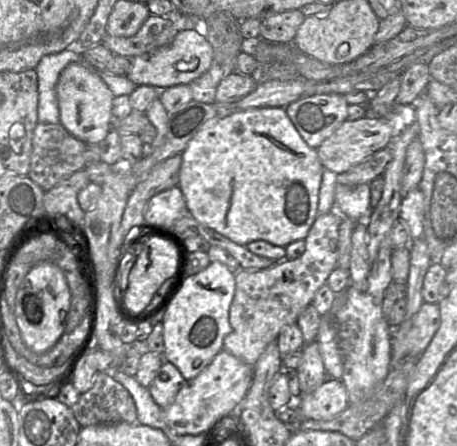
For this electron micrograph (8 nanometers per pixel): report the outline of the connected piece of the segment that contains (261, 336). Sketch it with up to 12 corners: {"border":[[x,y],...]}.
{"border":[[342,216],[297,259],[235,273],[223,349],[254,366],[337,267]]}

